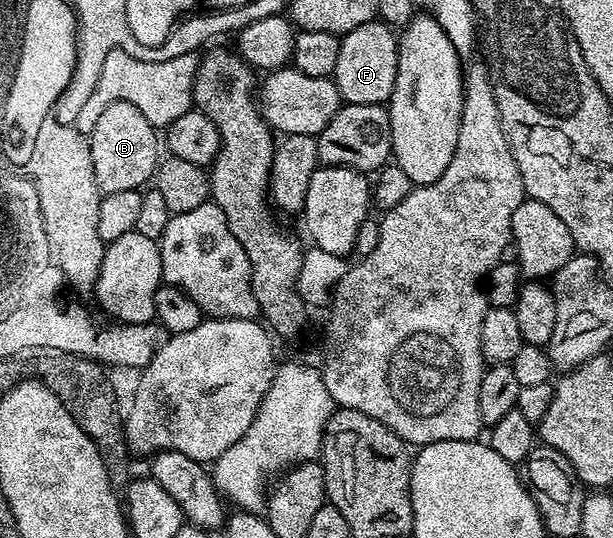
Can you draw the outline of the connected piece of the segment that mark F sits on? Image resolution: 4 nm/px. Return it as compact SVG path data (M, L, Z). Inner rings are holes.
M376 18L365 22L365 26L357 26L357 30L343 33L337 50L337 66L333 79L340 97L348 104L382 104L386 105L393 94L393 82L397 82L397 54L399 41L391 25Z

